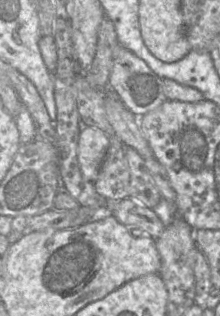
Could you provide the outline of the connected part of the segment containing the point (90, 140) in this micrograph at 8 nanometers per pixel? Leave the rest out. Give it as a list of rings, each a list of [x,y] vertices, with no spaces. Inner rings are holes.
[[[83,126],[78,141],[78,161],[83,177],[94,183],[110,146],[110,137],[101,129]]]

